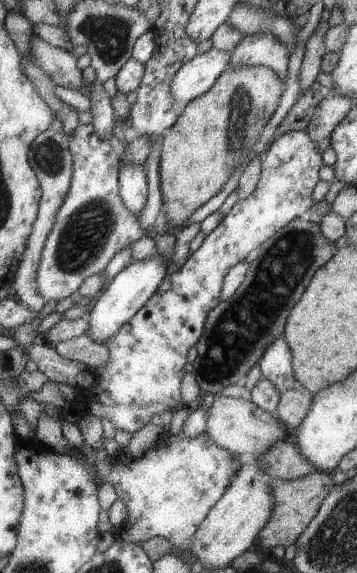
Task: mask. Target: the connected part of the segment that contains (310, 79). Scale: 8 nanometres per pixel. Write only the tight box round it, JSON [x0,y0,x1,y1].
[298,21,328,96]

